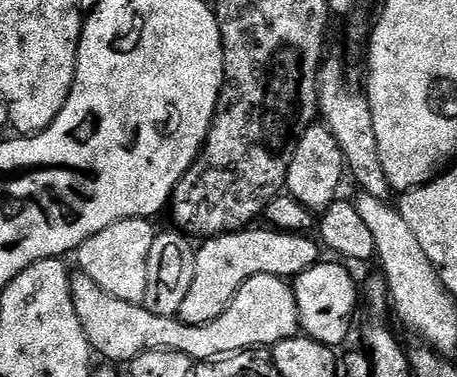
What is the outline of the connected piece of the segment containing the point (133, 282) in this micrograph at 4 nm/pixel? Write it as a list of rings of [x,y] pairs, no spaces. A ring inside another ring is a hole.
[[[147,218],[138,220],[118,220],[113,226],[105,226],[101,234],[93,234],[77,250],[78,271],[89,274],[101,290],[121,298],[121,302],[142,304],[145,298],[145,282],[149,282],[149,250],[153,250],[153,238],[157,235],[152,221]]]

